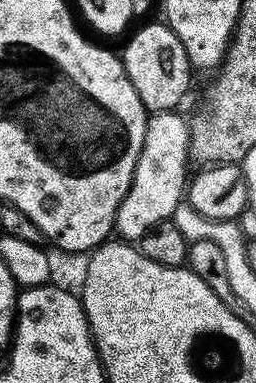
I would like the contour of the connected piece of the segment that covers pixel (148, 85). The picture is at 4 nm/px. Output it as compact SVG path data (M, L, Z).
M164 22L149 23L146 27L141 27L129 39L129 44L125 47L125 52L120 52L119 58L131 85L135 85L135 93L139 93L139 101L143 101L146 112L155 111L177 111L180 103L184 101L185 94L189 91L189 74L191 68L189 58L179 41L179 37Z

